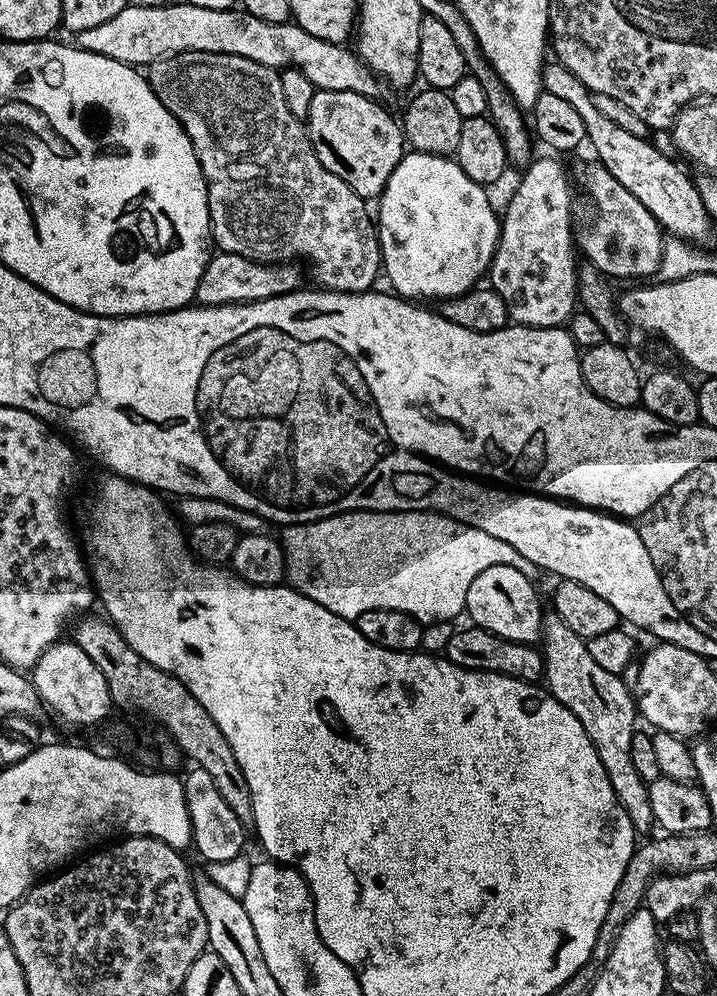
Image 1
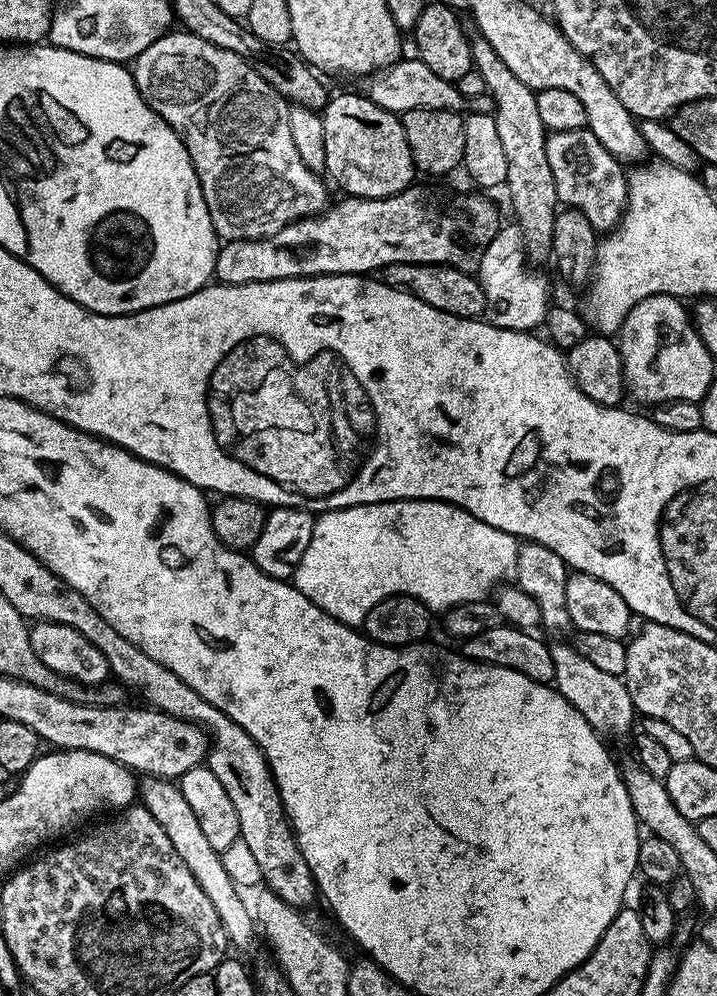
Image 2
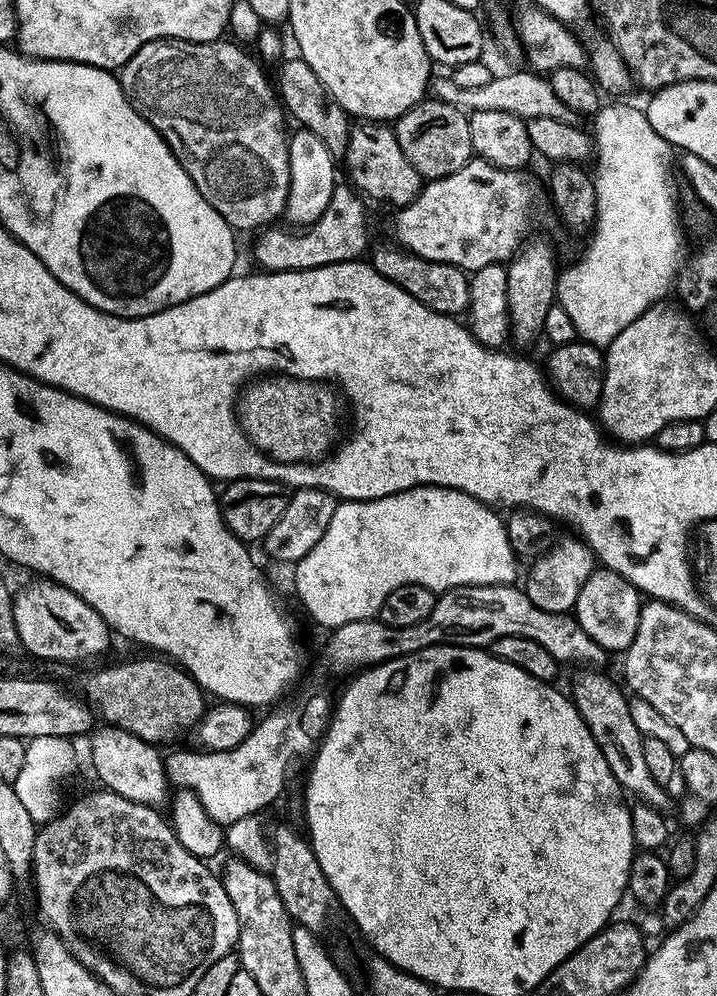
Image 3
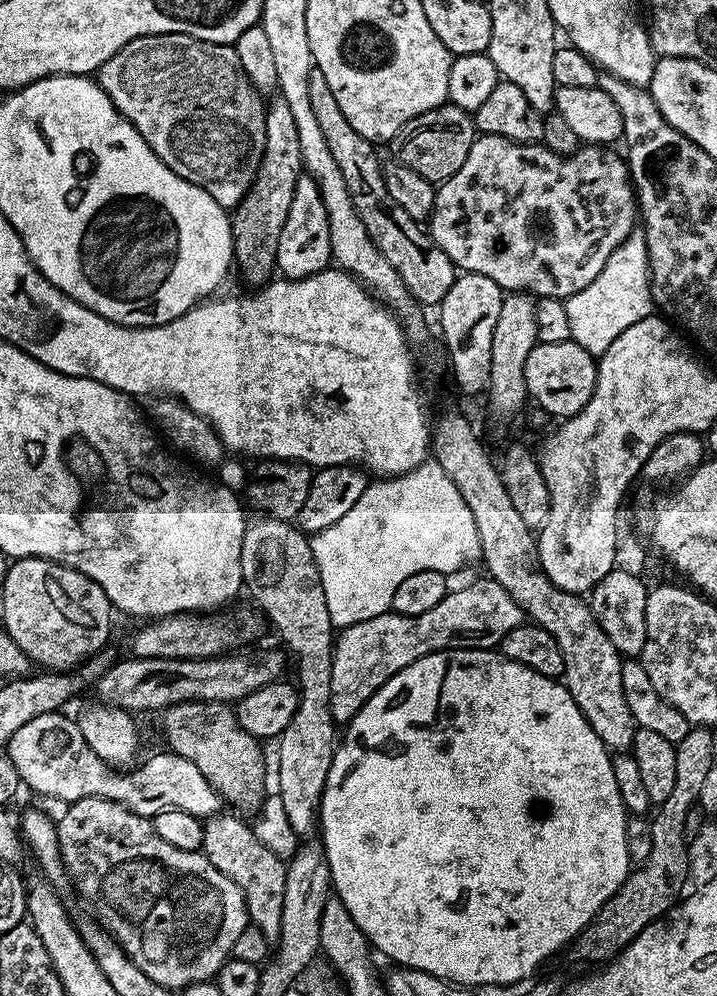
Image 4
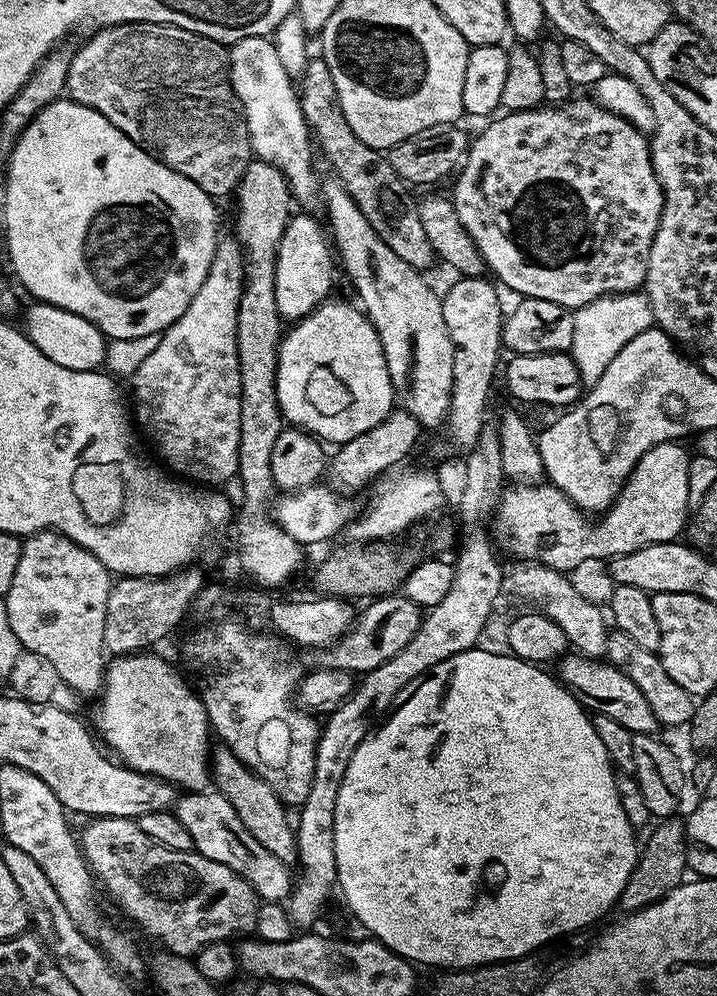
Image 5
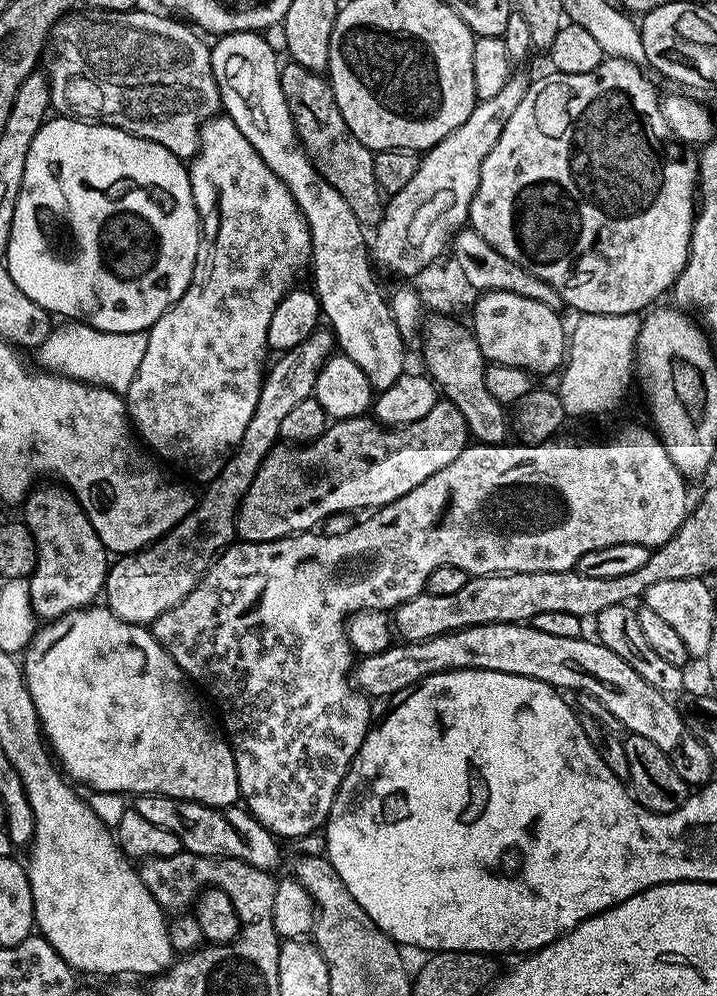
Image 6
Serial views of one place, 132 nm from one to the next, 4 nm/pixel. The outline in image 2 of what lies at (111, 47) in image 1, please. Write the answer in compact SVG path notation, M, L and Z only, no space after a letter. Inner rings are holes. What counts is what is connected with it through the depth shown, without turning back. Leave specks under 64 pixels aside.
M401 58L396 63L391 64L373 75L367 81L368 89L366 95L369 100L373 100L378 106L382 106L387 112L403 114L410 110L446 110L447 112L463 113L465 108L468 112L487 112L493 111L494 105L492 97L485 94L483 96L466 97L459 92L453 81L446 78L438 78L426 62L418 58ZM464 104L468 104L464 108Z

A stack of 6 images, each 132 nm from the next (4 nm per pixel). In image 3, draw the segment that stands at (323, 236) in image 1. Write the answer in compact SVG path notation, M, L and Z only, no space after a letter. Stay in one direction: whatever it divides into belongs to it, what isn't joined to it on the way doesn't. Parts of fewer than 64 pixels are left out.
M219 39L213 40L210 44L195 44L189 40L155 40L149 44L143 44L124 63L124 67L119 69L118 79L122 90L128 95L128 101L136 107L138 114L142 114L142 118L146 118L146 122L150 122L150 126L154 126L154 130L158 130L158 134L162 134L162 138L170 146L170 150L176 155L178 162L186 170L186 174L190 174L194 186L198 186L198 190L204 195L206 202L210 202L210 206L214 206L214 210L218 210L218 214L222 214L222 218L226 218L226 222L233 230L241 230L240 228L256 228L255 230L260 230L265 226L271 225L273 222L279 221L276 219L279 216L281 219L288 207L290 158L288 157L289 133L287 131L284 132L286 112L282 107L281 101L278 99L278 92L274 87L273 81L271 79L267 80L264 77L263 70L259 68L261 65L255 59L252 61L240 49L243 47L239 43L224 43L223 39Z

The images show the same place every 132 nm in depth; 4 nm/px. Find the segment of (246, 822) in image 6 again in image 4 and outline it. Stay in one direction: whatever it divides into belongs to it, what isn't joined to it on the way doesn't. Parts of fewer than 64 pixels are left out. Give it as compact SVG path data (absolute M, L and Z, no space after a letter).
M213 815L203 821L204 856L242 890L251 927L262 930L269 942L275 942L280 939L282 898L286 894L288 865L258 840L253 827L249 823L243 824L239 815L224 815Z

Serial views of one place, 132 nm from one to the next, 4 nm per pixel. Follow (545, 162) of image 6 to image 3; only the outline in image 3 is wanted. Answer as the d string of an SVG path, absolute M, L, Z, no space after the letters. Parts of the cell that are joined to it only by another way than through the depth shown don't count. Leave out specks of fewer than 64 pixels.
M473 158L462 170L437 180L427 181L414 202L403 205L396 216L396 236L399 247L434 262L446 262L471 274L482 266L504 264L512 259L529 235L528 223L532 220L532 203L536 188L527 171L518 168L499 168L490 162Z

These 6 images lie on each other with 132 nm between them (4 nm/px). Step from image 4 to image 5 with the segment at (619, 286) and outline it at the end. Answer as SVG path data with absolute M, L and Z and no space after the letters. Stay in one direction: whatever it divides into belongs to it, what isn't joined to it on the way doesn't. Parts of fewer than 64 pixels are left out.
M643 291L617 292L611 296L603 296L586 306L575 309L574 338L570 355L578 366L581 385L591 386L606 374L606 366L614 362L618 350L630 342L630 338L638 338L648 328L653 327L652 307Z

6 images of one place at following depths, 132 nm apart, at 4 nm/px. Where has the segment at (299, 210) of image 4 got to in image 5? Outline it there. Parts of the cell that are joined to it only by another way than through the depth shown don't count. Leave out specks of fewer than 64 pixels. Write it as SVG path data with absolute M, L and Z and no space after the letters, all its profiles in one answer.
M299 214L293 215L289 219L286 230L282 234L280 239L280 245L276 248L276 269L274 270L274 302L278 302L278 314L280 315L281 321L284 322L295 322L302 319L304 316L308 316L319 304L324 303L325 300L329 299L333 295L332 292L332 260L334 264L334 250L330 245L329 237L326 235L325 229L322 227L320 229L320 224L318 221L312 217L312 214L304 214L308 216L299 216Z

